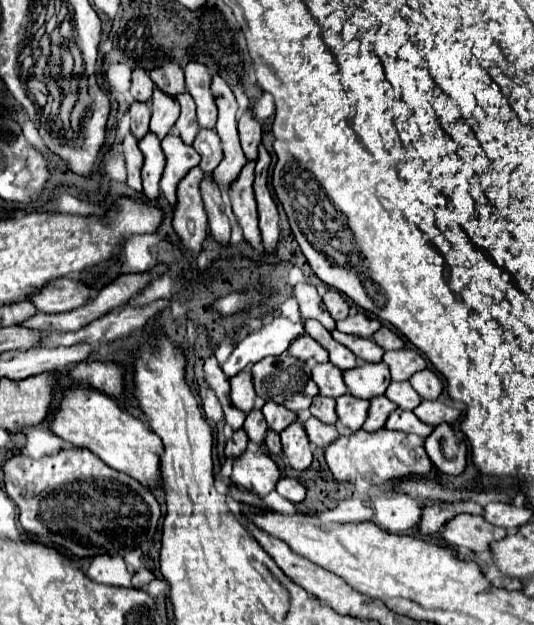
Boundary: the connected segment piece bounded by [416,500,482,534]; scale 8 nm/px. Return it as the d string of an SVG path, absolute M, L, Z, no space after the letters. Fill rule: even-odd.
M434 502L434 506L422 506L418 532L420 534L434 534L438 532L446 520L450 520L454 514L470 512L470 514L482 514L482 506L476 502Z

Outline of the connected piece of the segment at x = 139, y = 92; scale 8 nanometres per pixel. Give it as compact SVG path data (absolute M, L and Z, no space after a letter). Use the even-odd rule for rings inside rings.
M140 66L134 68L134 72L132 72L132 88L130 88L132 98L140 100L140 102L148 102L152 98L152 90L154 90L154 82L150 82L148 72L142 70Z

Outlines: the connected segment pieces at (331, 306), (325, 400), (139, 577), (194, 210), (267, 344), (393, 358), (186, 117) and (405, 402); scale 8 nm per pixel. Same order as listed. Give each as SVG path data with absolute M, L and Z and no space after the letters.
M328 290L328 292L324 294L324 304L326 304L326 308L328 308L328 312L332 314L334 320L342 320L342 318L346 318L348 312L350 312L350 304L348 304L348 302L342 298L342 294L336 292L336 290Z
M318 394L308 410L310 410L310 414L316 416L318 420L322 420L322 422L326 422L326 424L334 424L334 422L338 420L334 406L336 406L334 398L328 398L328 396Z
M143 566L140 567L132 577L132 585L136 588L140 587L142 584L147 584L155 579L154 574Z
M196 166L182 178L178 184L178 198L172 208L174 212L174 230L182 238L184 246L188 246L194 254L202 250L202 242L208 234L206 210L200 198L200 180L204 172Z
M284 316L266 322L258 332L252 332L242 342L238 342L238 346L222 366L226 378L236 376L244 368L260 362L266 356L278 356L286 352L290 342L300 334L304 334L302 322L290 322Z
M412 348L386 350L384 352L384 362L390 368L392 380L408 380L412 374L426 368L424 356L420 352L416 352L416 350L412 350Z
M182 92L178 94L176 98L182 106L182 112L180 112L180 118L176 122L176 132L180 134L180 138L186 142L186 144L192 144L194 138L196 138L196 132L198 132L198 122L196 122L196 106L194 106L194 100L188 96L188 92Z
M390 382L386 396L396 402L402 410L414 410L422 402L420 394L412 388L410 382Z

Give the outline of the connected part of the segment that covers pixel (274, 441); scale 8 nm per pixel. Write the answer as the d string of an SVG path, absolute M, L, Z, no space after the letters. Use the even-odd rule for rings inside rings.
M268 430L266 434L266 448L270 454L282 454L282 444L280 444L280 436L274 434L272 430Z

